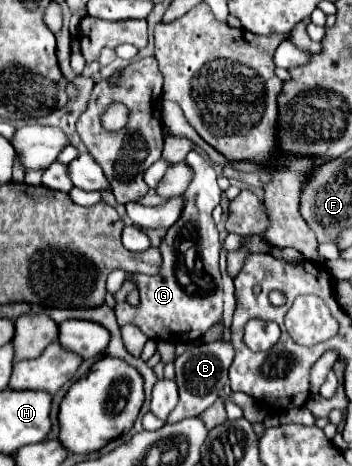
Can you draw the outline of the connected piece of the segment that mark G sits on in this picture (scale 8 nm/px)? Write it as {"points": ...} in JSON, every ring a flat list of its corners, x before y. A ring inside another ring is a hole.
{"points":[[190,151,186,157,186,163,194,169,194,179,190,183,190,187,186,189,186,201,184,201,184,211,180,215,180,219,168,229,160,251,162,251,162,267,158,275,128,275,134,283,138,283,140,287,140,297,142,303,140,307,130,307,128,303,116,303,114,311,118,317,118,323,136,323,148,339,154,341,172,341,171,343,186,343,186,341,196,341,200,339,210,327,214,327,216,323,222,323,222,311,224,311,224,291,222,291,222,275,220,275,220,267,218,267,218,255,220,255,220,239,218,239,218,229,214,225,212,219,212,211,214,207,220,203,220,187,216,183,216,171,214,167,196,151]]}

